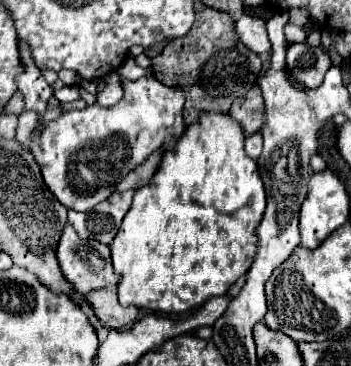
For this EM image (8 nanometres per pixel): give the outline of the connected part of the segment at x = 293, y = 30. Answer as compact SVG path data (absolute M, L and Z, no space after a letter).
M287 23L285 25L285 37L289 43L297 43L297 41L303 41L307 37L305 29L301 29L299 25L293 25L293 23Z

